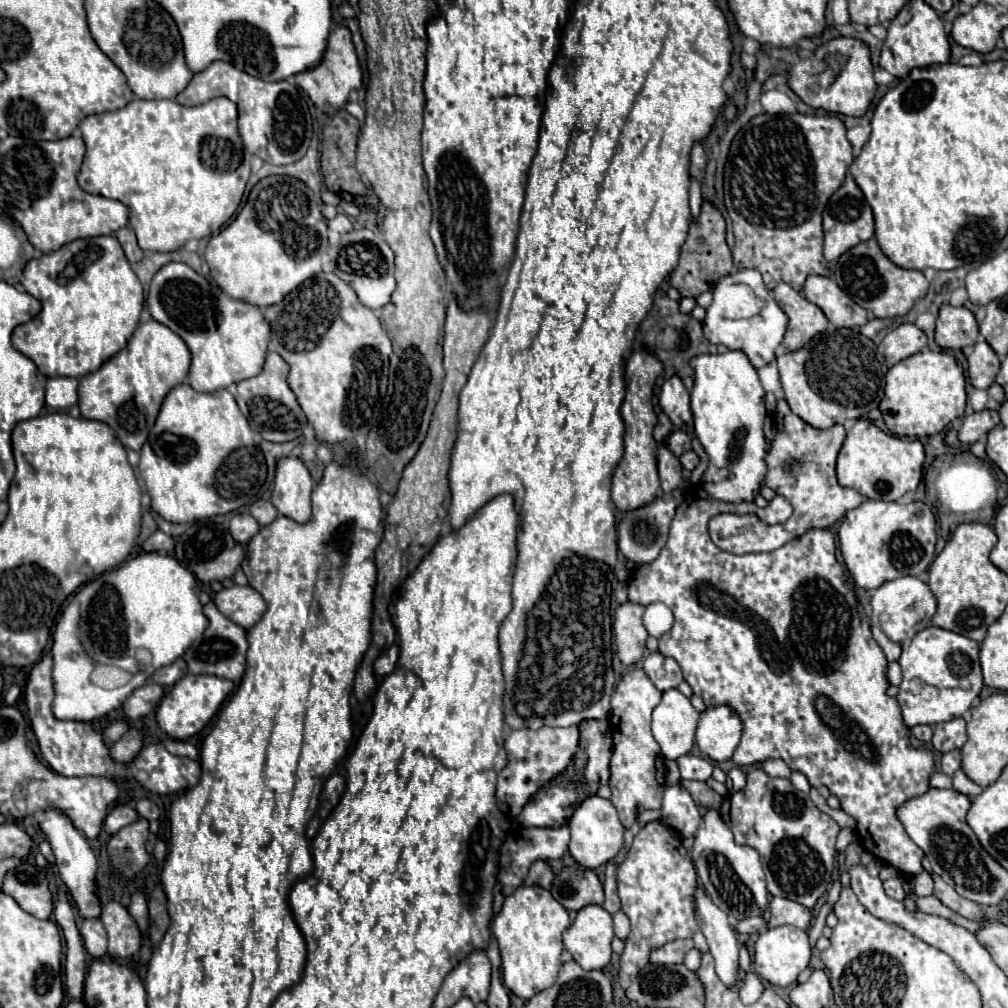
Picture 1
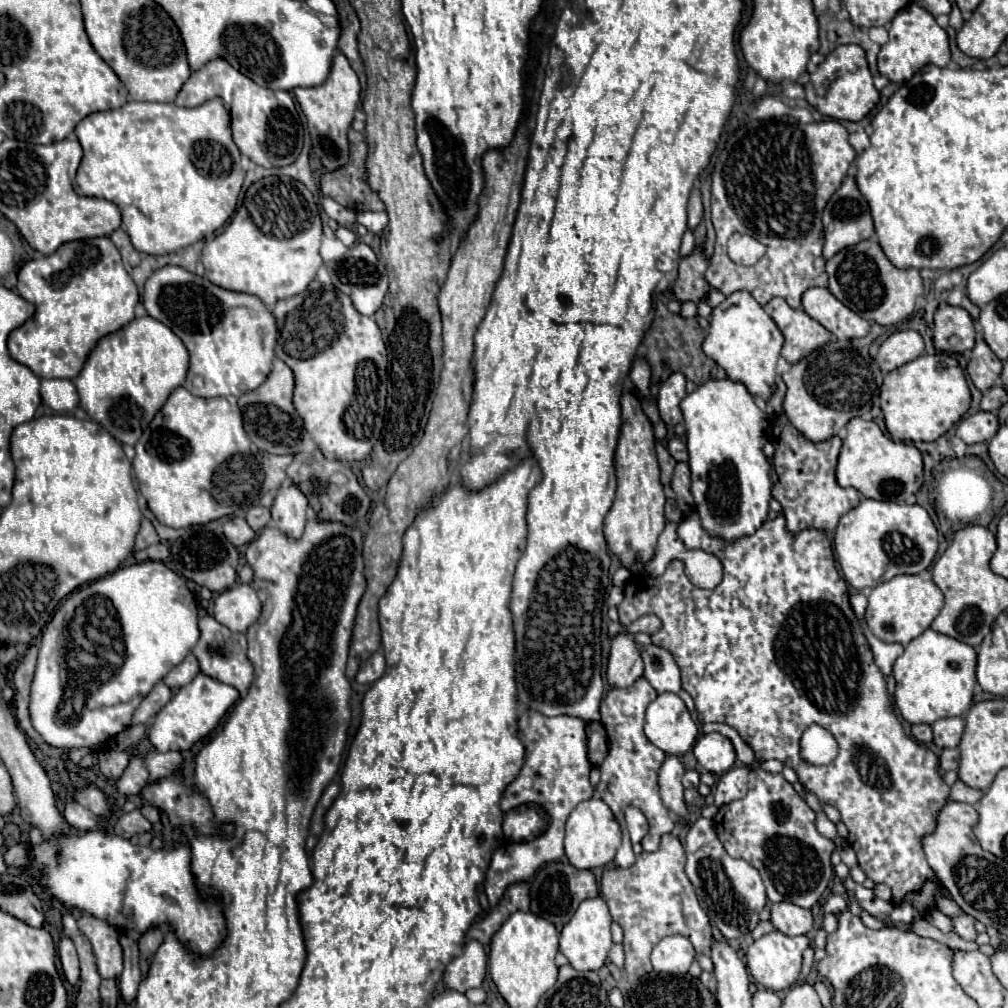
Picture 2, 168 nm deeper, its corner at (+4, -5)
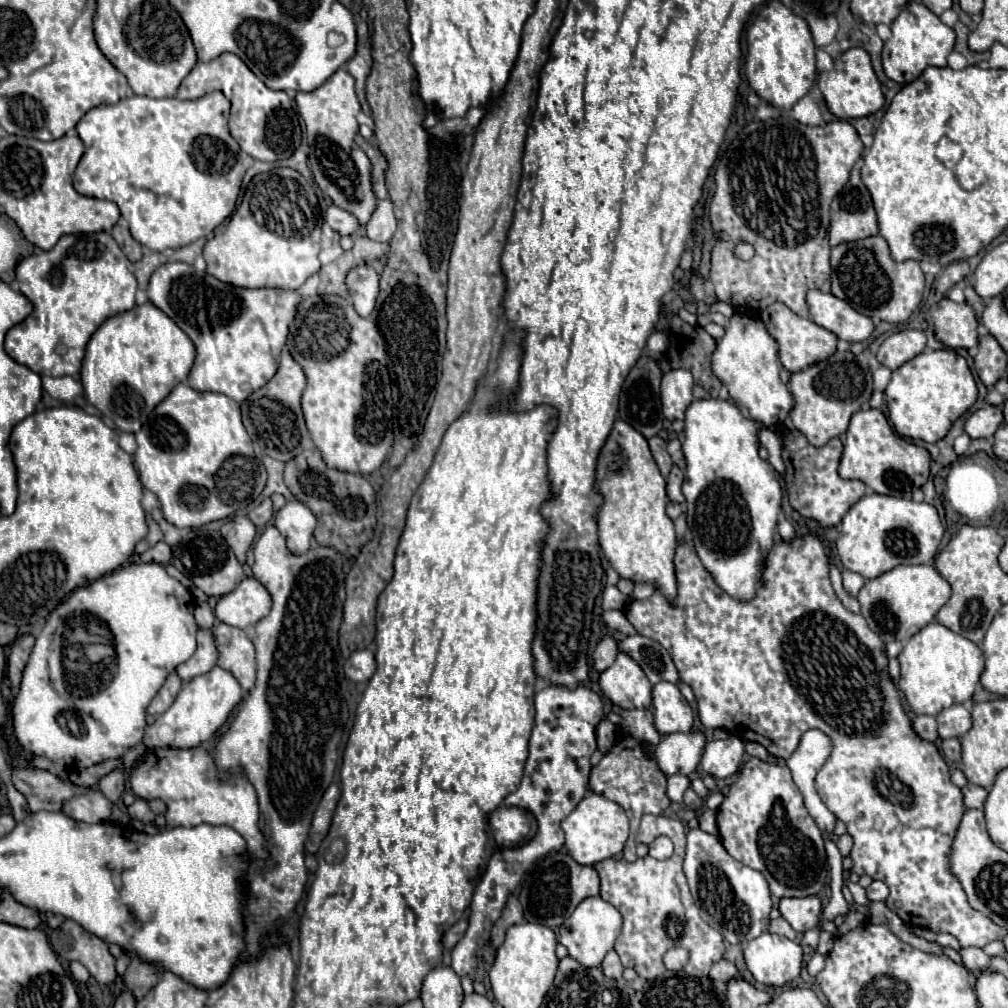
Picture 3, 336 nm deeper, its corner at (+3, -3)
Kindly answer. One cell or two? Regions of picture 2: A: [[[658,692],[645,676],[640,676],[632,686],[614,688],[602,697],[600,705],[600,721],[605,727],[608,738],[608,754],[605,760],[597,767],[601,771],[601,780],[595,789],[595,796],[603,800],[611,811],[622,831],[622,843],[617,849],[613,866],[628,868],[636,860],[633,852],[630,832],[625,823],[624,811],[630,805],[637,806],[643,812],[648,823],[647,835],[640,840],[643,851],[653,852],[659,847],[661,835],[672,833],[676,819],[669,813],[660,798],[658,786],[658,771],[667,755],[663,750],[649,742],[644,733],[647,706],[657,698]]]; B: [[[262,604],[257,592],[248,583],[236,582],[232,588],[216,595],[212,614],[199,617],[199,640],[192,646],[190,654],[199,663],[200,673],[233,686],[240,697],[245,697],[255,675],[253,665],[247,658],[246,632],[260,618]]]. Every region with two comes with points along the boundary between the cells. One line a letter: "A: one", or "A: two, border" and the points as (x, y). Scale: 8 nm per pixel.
A: one
B: two, border (212, 614), (220, 623), (233, 631), (245, 633)

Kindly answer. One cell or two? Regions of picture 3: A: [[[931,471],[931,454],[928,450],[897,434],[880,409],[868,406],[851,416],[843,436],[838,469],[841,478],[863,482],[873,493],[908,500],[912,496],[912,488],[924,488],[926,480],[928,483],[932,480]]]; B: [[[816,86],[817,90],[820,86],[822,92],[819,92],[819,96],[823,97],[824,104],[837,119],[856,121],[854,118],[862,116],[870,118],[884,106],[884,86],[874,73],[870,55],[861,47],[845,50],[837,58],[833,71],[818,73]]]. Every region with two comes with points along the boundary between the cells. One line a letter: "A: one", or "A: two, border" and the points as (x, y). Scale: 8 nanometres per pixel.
A: one
B: one

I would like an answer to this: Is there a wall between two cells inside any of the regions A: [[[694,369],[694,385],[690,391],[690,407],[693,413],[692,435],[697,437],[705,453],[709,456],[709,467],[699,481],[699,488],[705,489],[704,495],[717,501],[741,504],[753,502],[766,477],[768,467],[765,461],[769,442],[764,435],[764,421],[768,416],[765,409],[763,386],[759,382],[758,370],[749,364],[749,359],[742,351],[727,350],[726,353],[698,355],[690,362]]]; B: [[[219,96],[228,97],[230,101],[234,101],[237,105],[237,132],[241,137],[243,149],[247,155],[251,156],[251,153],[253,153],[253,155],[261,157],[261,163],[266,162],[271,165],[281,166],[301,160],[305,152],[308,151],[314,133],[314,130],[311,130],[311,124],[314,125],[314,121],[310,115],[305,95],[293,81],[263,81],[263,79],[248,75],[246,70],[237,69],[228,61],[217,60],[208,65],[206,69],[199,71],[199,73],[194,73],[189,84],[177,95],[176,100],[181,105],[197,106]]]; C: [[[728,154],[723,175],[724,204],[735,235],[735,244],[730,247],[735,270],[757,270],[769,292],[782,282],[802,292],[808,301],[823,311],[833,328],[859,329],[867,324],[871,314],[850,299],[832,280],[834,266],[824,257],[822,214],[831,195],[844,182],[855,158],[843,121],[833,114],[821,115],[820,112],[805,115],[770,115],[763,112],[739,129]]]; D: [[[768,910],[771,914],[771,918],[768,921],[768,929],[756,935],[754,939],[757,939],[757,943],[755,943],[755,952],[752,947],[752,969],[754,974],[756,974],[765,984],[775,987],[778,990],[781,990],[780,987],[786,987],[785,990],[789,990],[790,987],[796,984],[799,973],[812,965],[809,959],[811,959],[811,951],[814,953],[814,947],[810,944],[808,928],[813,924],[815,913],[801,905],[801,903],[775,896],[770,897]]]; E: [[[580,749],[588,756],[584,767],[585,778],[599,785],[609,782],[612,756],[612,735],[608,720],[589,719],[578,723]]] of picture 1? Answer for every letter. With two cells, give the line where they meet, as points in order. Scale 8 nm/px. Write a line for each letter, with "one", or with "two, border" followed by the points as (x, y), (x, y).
A: one
B: one
C: two, border (830, 277), (821, 274), (811, 274), (804, 281), (802, 291)
D: two, border (768, 928), (782, 924), (791, 924), (807, 930)
E: one

